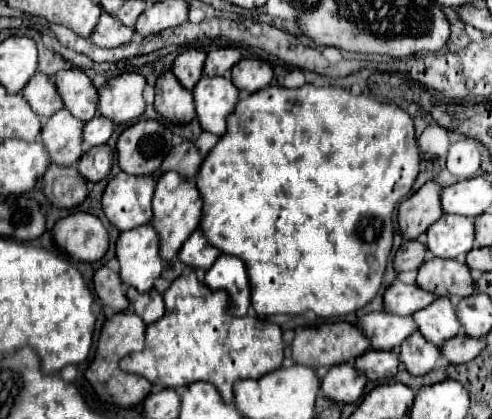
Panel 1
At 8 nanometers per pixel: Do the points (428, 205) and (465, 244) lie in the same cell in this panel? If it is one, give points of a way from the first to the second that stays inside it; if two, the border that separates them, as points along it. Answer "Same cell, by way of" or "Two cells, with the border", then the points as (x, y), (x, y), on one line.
Two cells, with the border (423, 238), (424, 234), (427, 232), (427, 229), (433, 223), (435, 223), (436, 220), (439, 220), (444, 214)

